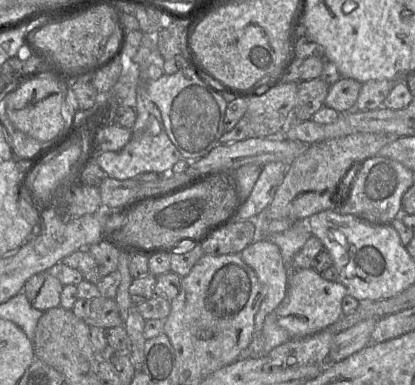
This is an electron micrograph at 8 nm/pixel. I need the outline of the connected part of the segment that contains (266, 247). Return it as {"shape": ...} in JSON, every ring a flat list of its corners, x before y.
{"shape":[[258,238,238,254,255,272,265,289,265,295,255,315,254,336,240,358,259,358,262,349,260,333,266,316,284,300,288,277,279,247,268,238]]}

